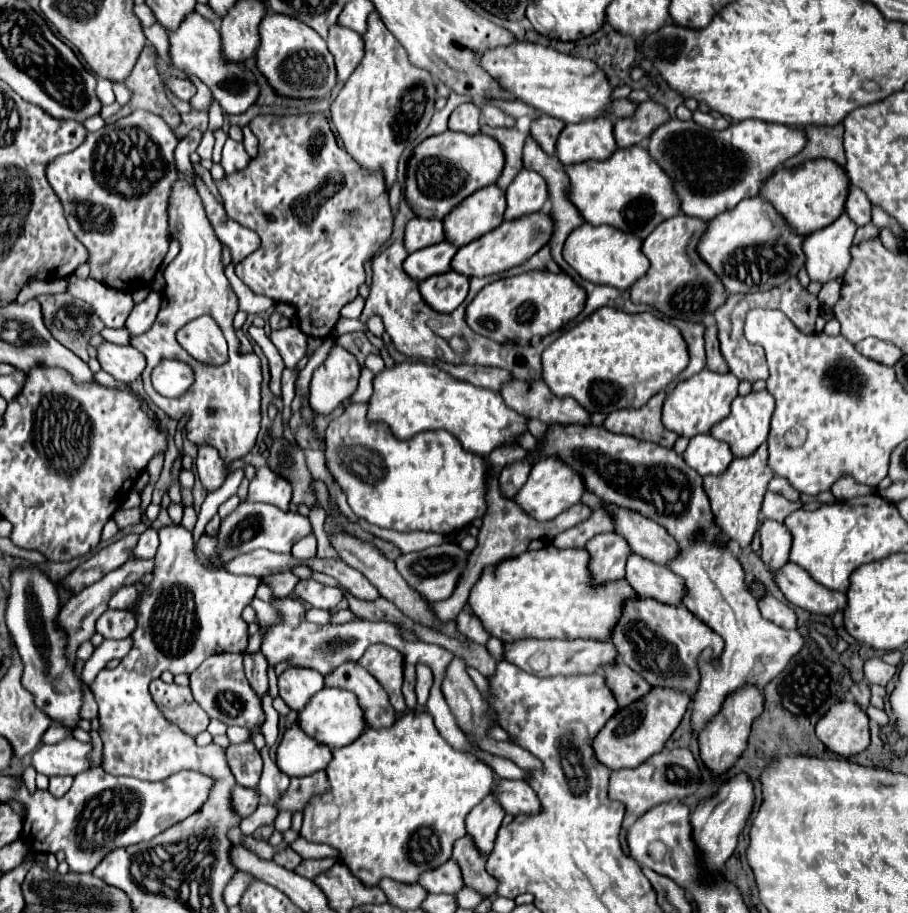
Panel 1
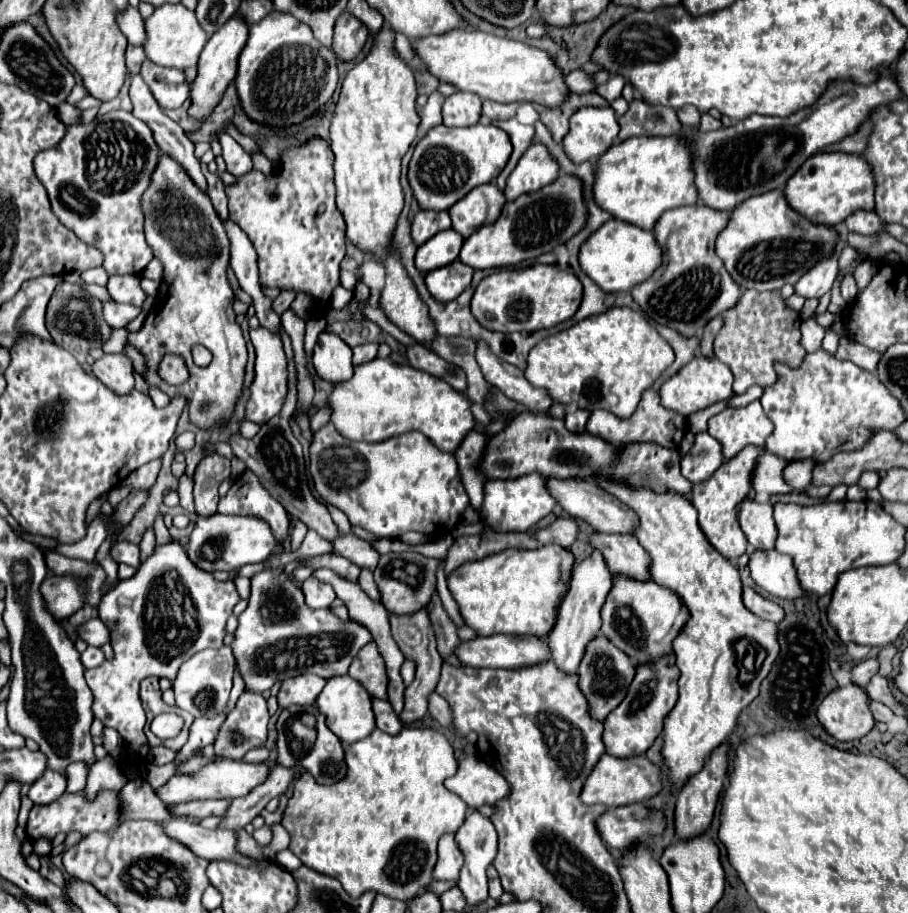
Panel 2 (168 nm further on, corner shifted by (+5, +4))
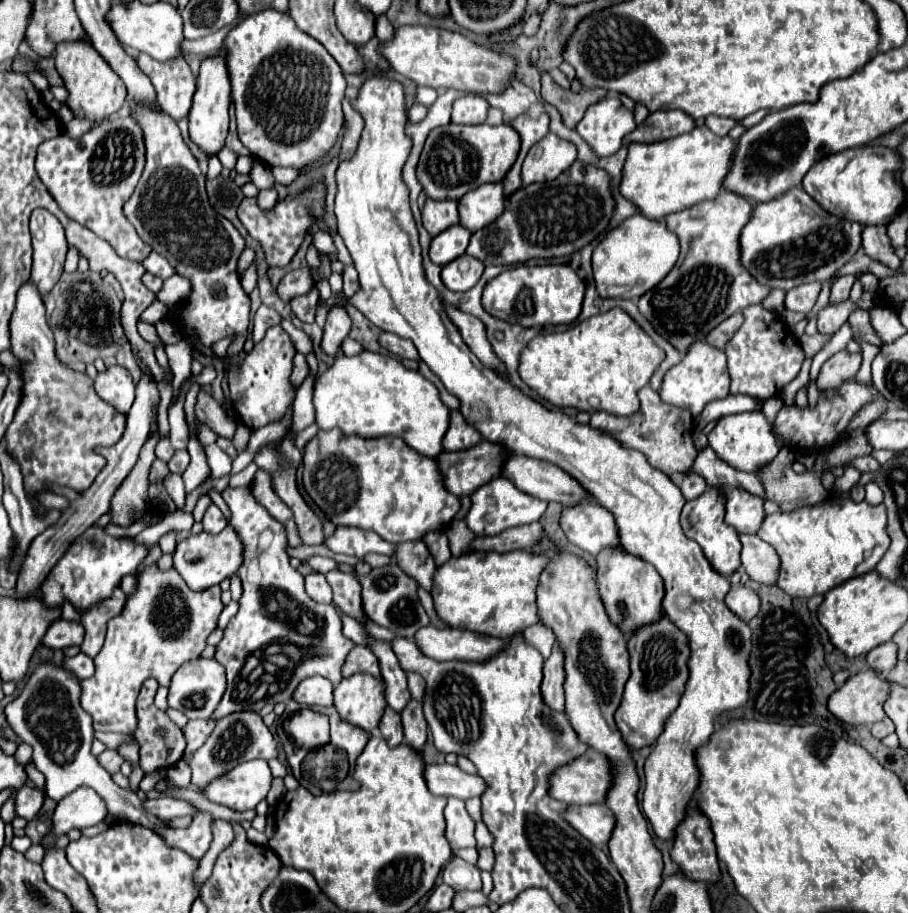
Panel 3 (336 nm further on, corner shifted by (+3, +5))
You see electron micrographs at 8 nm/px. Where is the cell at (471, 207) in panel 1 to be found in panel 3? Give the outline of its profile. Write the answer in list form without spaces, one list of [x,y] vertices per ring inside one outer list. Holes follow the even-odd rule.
[[[487,183],[459,199],[459,215],[461,225],[469,231],[477,231],[487,227],[491,221],[501,217],[505,209],[503,185],[501,183]]]

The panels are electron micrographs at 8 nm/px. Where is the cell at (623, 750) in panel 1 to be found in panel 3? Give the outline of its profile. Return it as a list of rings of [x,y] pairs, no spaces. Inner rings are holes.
[[[661,615],[655,623],[635,629],[627,641],[627,649],[631,655],[631,677],[625,685],[615,721],[629,749],[635,751],[651,745],[663,733],[669,715],[677,709],[687,683],[689,647],[687,635],[679,633],[679,629],[675,629],[675,625]]]

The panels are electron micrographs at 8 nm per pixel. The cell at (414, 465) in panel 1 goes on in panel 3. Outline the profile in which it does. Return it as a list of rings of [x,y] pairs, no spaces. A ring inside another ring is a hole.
[[[339,429],[319,431],[303,449],[303,489],[325,513],[335,527],[371,529],[389,543],[421,539],[429,531],[447,529],[453,515],[459,511],[459,497],[451,495],[441,481],[437,461],[413,451],[401,437],[363,439],[359,435],[343,435]]]

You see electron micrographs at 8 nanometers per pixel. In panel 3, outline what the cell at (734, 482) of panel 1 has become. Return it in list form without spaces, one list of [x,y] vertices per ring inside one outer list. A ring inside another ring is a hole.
[[[711,487],[711,489],[707,489],[701,497],[685,503],[685,507],[683,507],[683,511],[681,511],[681,527],[683,527],[683,533],[685,533],[689,539],[693,539],[693,541],[703,549],[703,553],[705,553],[707,561],[711,563],[711,567],[713,567],[717,573],[729,577],[729,575],[735,573],[735,571],[739,569],[739,565],[741,565],[741,561],[739,561],[739,549],[741,549],[741,545],[739,545],[737,531],[731,529],[731,527],[723,521],[723,517],[725,517],[725,507],[723,507],[723,505],[725,505],[725,499],[721,497],[719,491],[721,491],[719,487]]]

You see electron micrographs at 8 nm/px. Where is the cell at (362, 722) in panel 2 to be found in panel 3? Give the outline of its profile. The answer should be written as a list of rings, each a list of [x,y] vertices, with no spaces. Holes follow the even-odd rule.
[[[367,673],[351,675],[335,687],[335,709],[353,725],[373,731],[379,727],[387,707],[383,689],[385,683],[379,677],[371,677]]]

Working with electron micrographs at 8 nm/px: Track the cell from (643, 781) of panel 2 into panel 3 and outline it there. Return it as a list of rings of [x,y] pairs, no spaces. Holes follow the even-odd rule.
[[[593,749],[551,775],[551,797],[567,805],[603,803],[611,785],[611,763]]]

